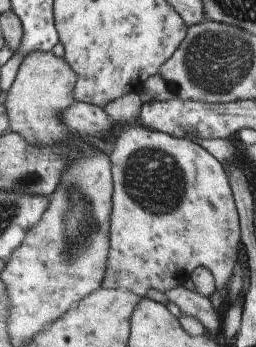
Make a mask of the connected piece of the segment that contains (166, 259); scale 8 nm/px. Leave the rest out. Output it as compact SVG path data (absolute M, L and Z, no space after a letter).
M137 93L126 94L108 102L108 105L102 106L102 109L111 117L115 126L118 125L120 129L120 133L115 141L115 150L110 155L114 191L112 192L112 213L110 214L110 249L102 287L104 289L128 290L140 297L145 297L150 290L165 293L167 290L183 284L184 281L190 278L191 273L197 267L205 267L213 273L216 290L220 292L222 299L227 300L226 286L235 268L236 260L238 259L238 246L240 244L240 218L228 174L224 166L212 154L209 154L207 150L201 148L201 145L183 137L174 137L169 133L147 128L143 123L138 123L138 114L141 108L142 102Z

